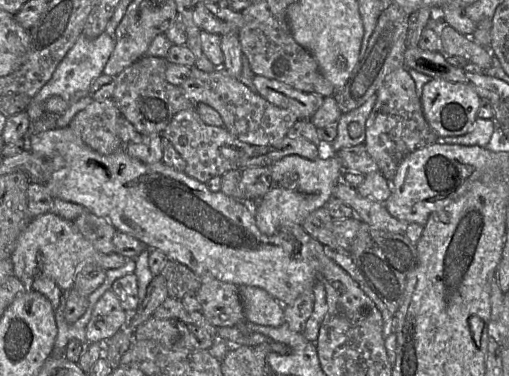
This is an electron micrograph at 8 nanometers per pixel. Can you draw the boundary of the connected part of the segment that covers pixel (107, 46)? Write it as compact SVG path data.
M106 31L95 39L89 39L81 34L57 66L51 79L34 96L26 108L31 122L39 119L45 112L44 104L48 98L51 96L60 96L68 102L69 105L68 108L59 115L56 126L60 128L68 126L74 116L93 101L89 94L91 84L103 73L103 69L115 48L115 44L116 41L110 37Z

